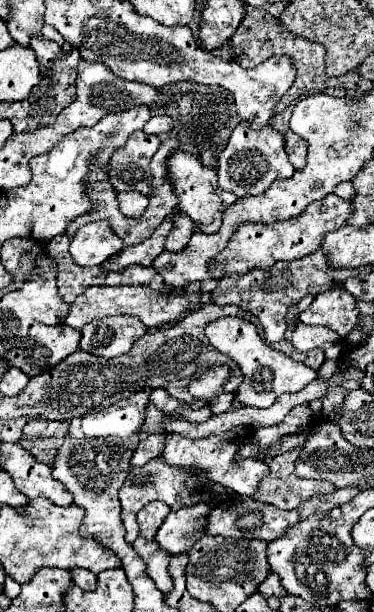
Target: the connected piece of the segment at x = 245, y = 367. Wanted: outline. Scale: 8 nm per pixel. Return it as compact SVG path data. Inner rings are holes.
M220 317L206 325L206 337L212 347L216 347L220 353L226 353L230 359L234 359L242 373L244 381L234 393L236 399L242 405L250 407L270 407L282 393L294 393L306 387L318 373L310 367L304 367L304 363L296 363L290 357L282 355L280 351L270 349L258 335L256 325L248 319L240 317Z

